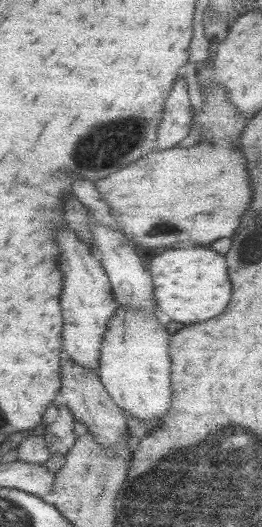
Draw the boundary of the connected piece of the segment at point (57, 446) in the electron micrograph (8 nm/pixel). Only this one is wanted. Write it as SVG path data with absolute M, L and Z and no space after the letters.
M59 407L57 417L47 425L43 439L51 451L51 457L65 455L73 447L77 439L73 437L73 415L67 407Z

